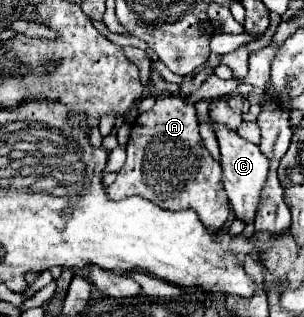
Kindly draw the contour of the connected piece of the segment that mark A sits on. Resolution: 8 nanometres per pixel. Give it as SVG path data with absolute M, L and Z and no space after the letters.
M162 94L152 110L142 112L130 132L126 146L126 164L118 172L114 184L106 188L112 200L126 196L142 196L166 210L192 208L206 230L218 232L228 218L230 206L222 188L222 170L198 134L194 104L184 102L184 94Z

